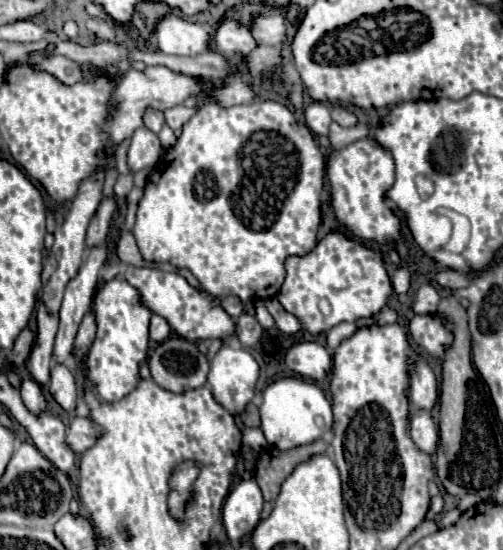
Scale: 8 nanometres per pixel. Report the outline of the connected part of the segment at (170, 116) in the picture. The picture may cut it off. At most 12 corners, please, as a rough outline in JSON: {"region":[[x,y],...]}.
{"region":[[174,106],[164,112],[170,128],[182,128],[194,110]]}

